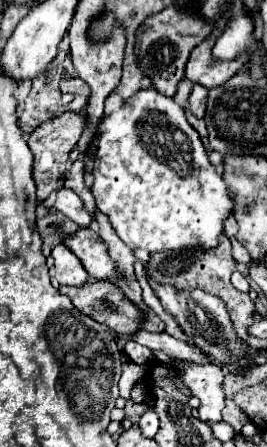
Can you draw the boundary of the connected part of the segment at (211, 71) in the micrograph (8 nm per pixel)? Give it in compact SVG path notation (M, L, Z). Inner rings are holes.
M214 28L212 34L208 36L208 40L204 40L202 44L198 44L192 50L190 60L186 64L186 78L194 80L206 88L224 84L228 78L232 78L238 70L242 70L250 62L248 52L244 52L236 60L228 60L228 62L220 62L220 60L212 58L212 46L218 36L220 36L220 28Z

